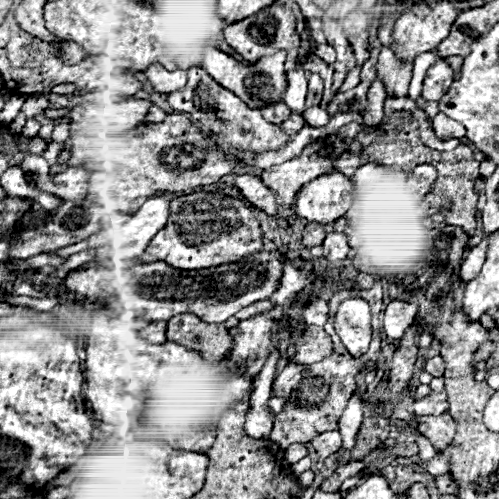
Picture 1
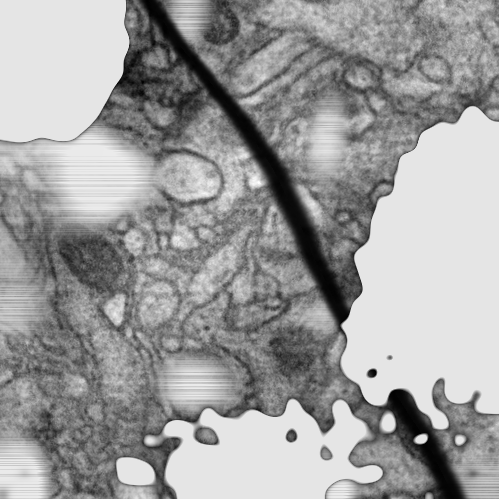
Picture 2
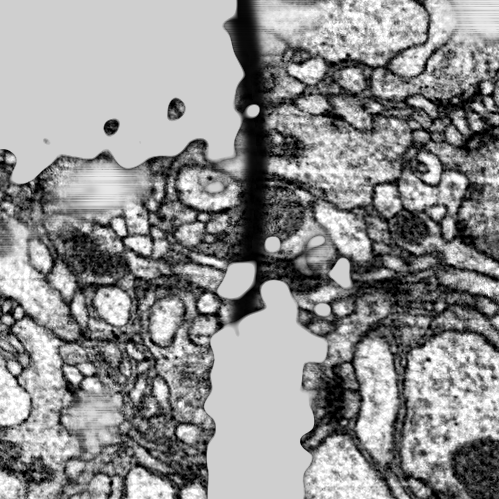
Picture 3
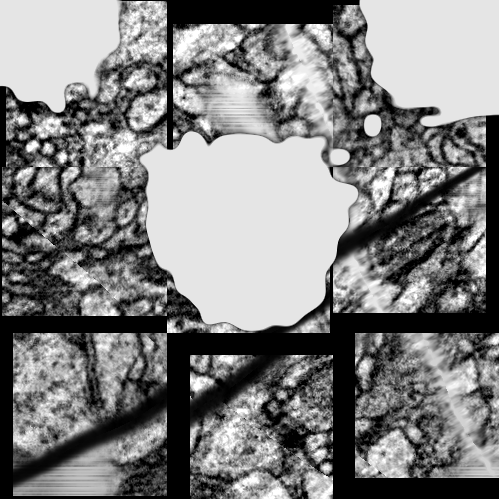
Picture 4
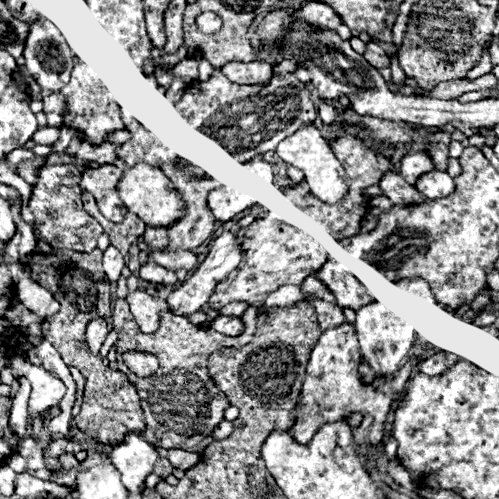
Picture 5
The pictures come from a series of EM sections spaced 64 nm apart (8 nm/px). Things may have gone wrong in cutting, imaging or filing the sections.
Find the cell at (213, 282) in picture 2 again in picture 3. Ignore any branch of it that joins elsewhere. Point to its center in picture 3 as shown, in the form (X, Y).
(207, 304)

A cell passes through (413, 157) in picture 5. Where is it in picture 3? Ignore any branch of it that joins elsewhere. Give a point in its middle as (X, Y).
(387, 201)

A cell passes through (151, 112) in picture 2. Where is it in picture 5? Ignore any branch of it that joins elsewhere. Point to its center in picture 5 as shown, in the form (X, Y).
(94, 104)

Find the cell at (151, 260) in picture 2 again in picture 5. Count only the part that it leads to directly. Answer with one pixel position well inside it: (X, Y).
(146, 310)

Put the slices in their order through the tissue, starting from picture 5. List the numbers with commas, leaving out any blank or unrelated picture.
5, 2, 4, 1, 3

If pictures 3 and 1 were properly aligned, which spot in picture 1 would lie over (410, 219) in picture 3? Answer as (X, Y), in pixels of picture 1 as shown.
(77, 209)

